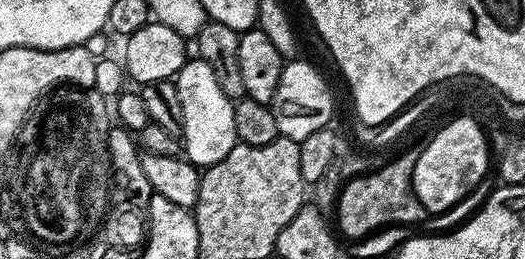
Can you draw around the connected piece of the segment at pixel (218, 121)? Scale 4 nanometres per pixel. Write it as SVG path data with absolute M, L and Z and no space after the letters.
M199 58L185 59L174 77L174 83L178 98L182 98L182 152L188 155L185 156L187 163L203 170L211 164L222 162L222 158L226 158L238 142L234 130L234 101L222 94L214 79L214 70L210 70L210 66Z

